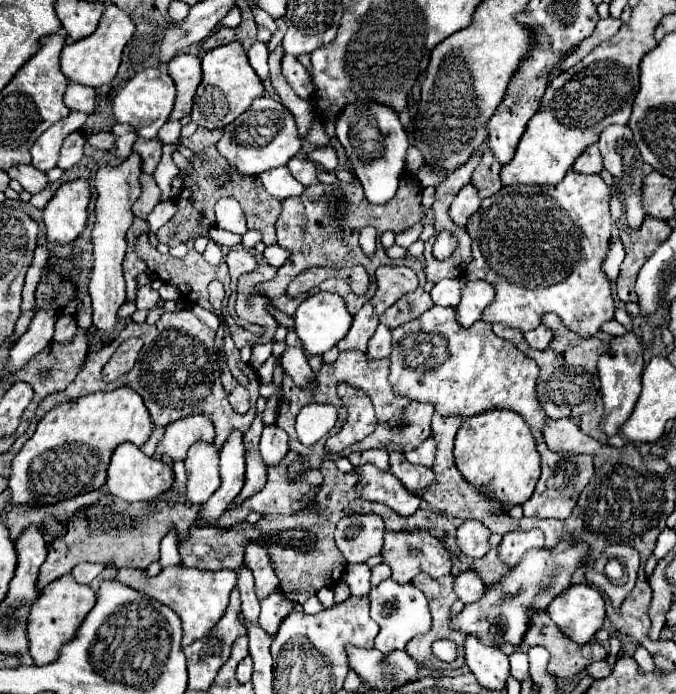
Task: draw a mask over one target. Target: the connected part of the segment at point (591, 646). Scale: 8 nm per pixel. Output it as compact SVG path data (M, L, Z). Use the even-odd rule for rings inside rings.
M544 610L544 614L532 614L532 626L528 626L528 634L524 634L524 642L520 642L520 646L512 646L504 642L504 652L512 654L512 652L528 652L532 646L544 646L550 652L550 674L554 674L556 678L570 678L574 674L578 674L582 668L586 668L588 664L602 660L608 656L608 652L604 650L602 644L598 642L588 642L588 644L576 644L570 638L566 638L566 634L560 632L560 628L552 622L552 618L548 616L548 612Z

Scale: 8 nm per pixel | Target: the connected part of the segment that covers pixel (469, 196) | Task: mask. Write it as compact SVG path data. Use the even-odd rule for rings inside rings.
M466 184L454 198L452 206L450 206L450 218L458 224L458 226L466 226L466 220L480 208L480 198L478 198L478 190L472 184Z

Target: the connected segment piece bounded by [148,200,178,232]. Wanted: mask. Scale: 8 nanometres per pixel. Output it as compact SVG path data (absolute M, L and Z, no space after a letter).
M166 200L166 202L158 204L158 206L152 210L152 214L148 216L148 222L152 224L152 230L158 232L164 224L168 224L168 222L174 218L176 210L178 210L178 208L176 208L176 204L174 204L172 200Z

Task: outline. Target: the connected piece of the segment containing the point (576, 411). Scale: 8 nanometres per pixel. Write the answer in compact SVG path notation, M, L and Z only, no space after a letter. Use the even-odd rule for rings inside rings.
M546 314L546 316L552 316L552 334L556 336L554 342L546 350L530 348L522 340L520 330L512 330L508 326L502 326L502 324L494 324L494 334L506 336L510 342L516 344L516 348L520 352L524 352L528 358L532 358L540 366L540 376L536 382L536 394L538 394L542 410L552 420L576 418L576 416L582 416L582 414L594 410L596 396L600 396L600 378L598 378L598 370L596 370L596 360L604 350L608 350L614 336L600 332L592 338L580 338L578 334L572 334L572 330L568 330L560 322L560 318L556 318L556 314Z

